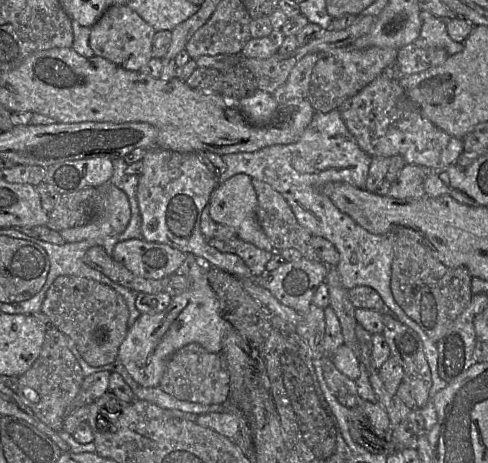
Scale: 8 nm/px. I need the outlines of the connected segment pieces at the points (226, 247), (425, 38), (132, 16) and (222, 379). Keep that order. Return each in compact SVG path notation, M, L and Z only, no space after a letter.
M209 238L207 239L207 244L220 252L232 253L242 258L250 269L253 279L257 279L263 274L266 270L266 264L273 256L273 252L260 249L254 244L239 238L228 240Z
M421 11L423 24L419 37L414 44L423 49L437 47L444 48L449 56L460 53L464 49L464 43L453 41L448 35L446 20L430 13Z
M113 5L90 28L89 46L94 56L102 57L115 65L139 71L152 57L155 30L127 5Z
M198 343L181 347L168 359L158 387L182 401L205 405L229 401L229 373L221 353L208 352Z

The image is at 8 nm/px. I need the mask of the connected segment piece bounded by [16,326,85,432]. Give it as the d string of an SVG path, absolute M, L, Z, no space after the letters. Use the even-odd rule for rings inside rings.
M54 326L46 330L41 352L30 369L19 377L17 395L40 421L57 432L64 431L65 410L78 394L85 379L82 369L68 347L65 334Z

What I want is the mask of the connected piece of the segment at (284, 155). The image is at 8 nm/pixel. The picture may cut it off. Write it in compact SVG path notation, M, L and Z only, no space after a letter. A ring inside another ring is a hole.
M337 109L328 113L316 112L300 139L295 143L272 145L255 152L228 154L221 157L226 170L216 178L217 185L236 174L246 174L252 179L270 185L287 201L297 222L303 228L308 230L311 235L323 237L335 246L340 256L337 269L343 286L347 290L356 286L373 288L395 317L419 335L432 375L428 402L419 409L425 428L429 432L437 422L437 413L433 403L434 396L448 383L438 373L437 343L433 342L425 331L406 315L392 294L393 234L371 234L349 215L341 212L329 197L321 193L321 187L329 182L342 182L357 188L365 188L368 177L372 157L359 147L356 139L346 127L340 112Z

